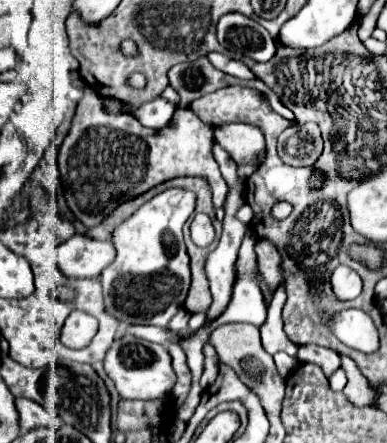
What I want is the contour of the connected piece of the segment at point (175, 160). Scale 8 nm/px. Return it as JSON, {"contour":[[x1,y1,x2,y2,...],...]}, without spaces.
{"contour":[[84,87,84,97,78,101,76,117,72,121,68,149,58,155,66,203,90,229,100,225,122,201,130,201,130,197,138,197,174,177,202,175,212,187,214,207,220,209,224,205,228,185,214,161,212,145,214,129,202,123,190,109,178,109,176,123,168,123,164,129,154,131,140,125,130,113,106,113,102,109,102,99,90,87]]}

